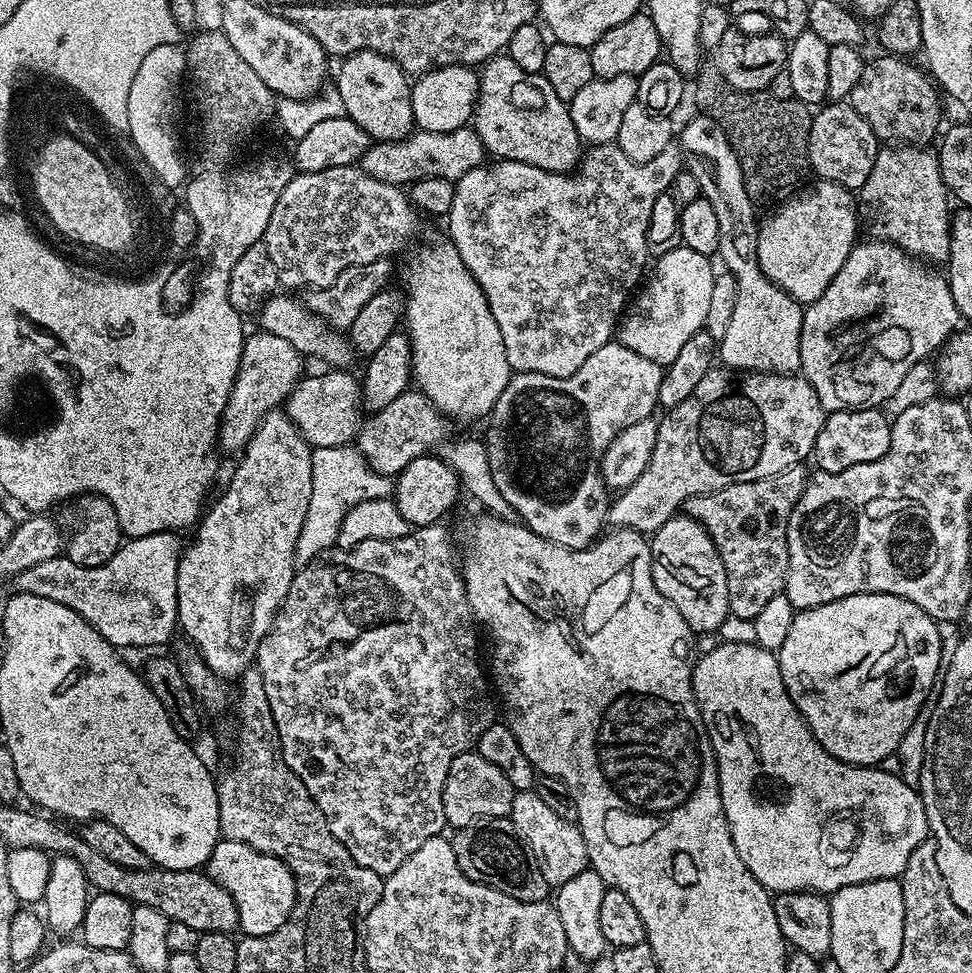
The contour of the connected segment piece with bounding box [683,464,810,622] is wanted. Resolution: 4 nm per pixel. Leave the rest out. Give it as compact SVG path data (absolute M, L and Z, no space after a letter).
M796 464L793 468L782 470L782 474L754 482L738 482L717 492L707 492L704 496L692 496L684 503L683 511L707 530L726 566L729 613L744 622L751 622L765 608L766 602L770 602L770 598L784 591L788 577L788 523L809 478L809 469L806 469L804 464Z

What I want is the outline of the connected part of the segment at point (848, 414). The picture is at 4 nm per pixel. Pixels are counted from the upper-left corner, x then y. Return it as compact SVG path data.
M879 407L847 408L841 412L830 412L824 417L822 430L812 447L811 459L822 472L841 472L850 466L862 466L862 462L878 462L886 450L890 450L890 420Z

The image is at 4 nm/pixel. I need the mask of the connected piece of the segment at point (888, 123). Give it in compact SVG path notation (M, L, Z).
M880 54L877 60L869 59L862 70L862 78L858 78L858 86L854 86L850 103L866 122L870 122L870 130L874 130L877 141L928 146L941 131L941 93L927 71L919 72L907 62L907 59L891 54Z

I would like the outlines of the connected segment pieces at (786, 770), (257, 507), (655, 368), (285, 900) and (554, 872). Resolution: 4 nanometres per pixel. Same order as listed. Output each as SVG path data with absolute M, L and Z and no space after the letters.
M755 642L747 643L717 643L714 650L703 653L692 666L692 689L696 695L696 704L702 714L702 722L708 731L710 746L714 750L714 758L718 766L718 786L722 794L722 810L726 814L726 822L730 826L730 838L734 842L734 850L738 850L738 858L742 858L746 870L750 870L750 874L754 874L754 878L758 878L760 885L770 894L782 892L831 894L842 890L842 886L899 878L906 870L906 862L910 862L910 854L914 854L914 846L918 846L930 836L926 810L922 806L919 791L906 785L895 771L883 772L885 769L880 766L847 764L834 758L834 754L827 752L816 741L810 726L794 706L782 682L777 653L766 650Z
M273 410L262 418L258 430L254 430L254 438L244 447L240 460L236 464L236 469L232 472L232 477L228 480L228 485L224 488L224 493L211 501L210 507L201 515L195 525L194 533L196 537L189 542L180 553L178 562L178 582L176 583L176 619L179 631L188 635L187 643L199 652L200 657L206 662L206 666L216 675L217 678L233 676L239 678L253 667L256 651L266 638L266 634L272 629L272 623L276 617L276 611L282 606L286 594L290 590L290 582L296 576L298 565L296 563L296 547L298 546L298 534L302 534L302 522L306 522L306 509L310 507L310 482L312 481L312 445L307 444L302 438L302 434L294 426L292 419L288 417L287 411Z
M609 342L594 354L590 354L590 358L586 358L586 362L582 362L582 366L578 366L578 370L574 370L574 374L570 374L566 378L550 378L546 374L518 372L508 379L506 390L502 390L502 398L498 398L498 402L492 407L492 411L487 417L488 436L483 437L483 442L489 454L490 472L493 474L495 486L503 498L506 498L506 502L517 512L519 519L528 525L529 530L558 546L567 548L589 547L605 531L610 489L604 483L604 477L600 475L600 459L604 456L612 439L622 430L626 430L626 426L634 426L634 422L647 420L653 415L652 411L657 411L659 387L664 374L665 369L659 364L650 362L650 358L642 358L642 354L634 354L634 350L630 350L618 342Z
M221 839L214 846L206 865L208 877L222 886L234 900L240 919L238 928L244 936L274 934L290 918L296 901L296 880L276 856L262 854L246 842Z
M536 791L517 792L512 803L510 819L514 830L518 830L518 834L524 840L524 847L538 862L538 870L542 870L542 878L546 878L549 886L570 882L574 874L582 874L589 867L586 842L579 827L550 810Z

